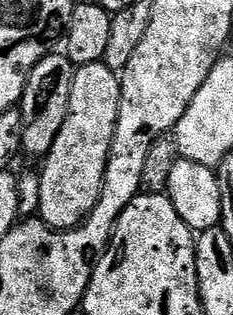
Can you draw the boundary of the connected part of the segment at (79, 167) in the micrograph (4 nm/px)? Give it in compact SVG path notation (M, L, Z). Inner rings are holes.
M100 62L75 68L67 117L47 156L42 157L40 206L37 213L48 228L70 230L79 227L95 208L103 190L109 150L119 113L120 77Z

